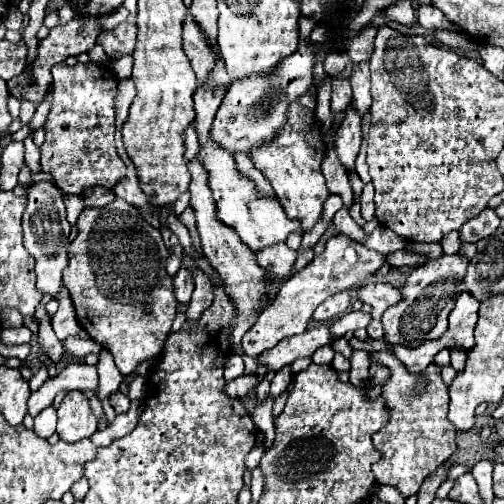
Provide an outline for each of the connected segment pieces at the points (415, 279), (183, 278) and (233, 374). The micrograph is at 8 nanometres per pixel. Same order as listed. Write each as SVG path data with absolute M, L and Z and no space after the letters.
M458 254L440 256L436 260L428 260L426 264L416 266L412 274L406 278L404 286L400 288L402 302L390 306L382 316L386 344L416 348L426 340L440 338L448 328L448 314L456 302L454 284L462 282L466 268L468 268L468 260Z
M184 266L178 270L176 278L174 278L174 296L178 300L178 304L186 306L190 302L190 296L192 296L192 290L194 290L194 282L192 282L192 274L190 270L186 270Z
M230 354L226 358L226 364L224 364L224 380L230 382L238 376L242 376L244 372L244 362L242 362L242 356L236 356L236 354Z

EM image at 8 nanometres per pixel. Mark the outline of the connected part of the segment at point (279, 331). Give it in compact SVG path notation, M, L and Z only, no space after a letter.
M340 234L340 236L330 238L322 256L316 256L306 268L302 268L300 272L296 272L294 276L290 276L286 282L280 284L278 296L270 302L270 306L264 308L264 312L258 316L256 324L242 338L242 348L244 348L246 356L256 358L262 352L274 348L280 340L304 332L312 320L314 310L328 296L348 290L356 284L362 284L366 278L374 276L386 262L388 262L386 254L370 250L348 236Z

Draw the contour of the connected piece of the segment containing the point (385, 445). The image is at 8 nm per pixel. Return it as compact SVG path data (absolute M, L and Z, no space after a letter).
M390 350L374 352L372 356L390 370L390 378L382 386L386 408L390 408L390 420L386 428L380 428L374 434L374 448L378 448L382 458L374 464L372 472L378 484L390 484L408 498L418 494L424 478L456 452L456 430L446 418L448 386L436 364L430 364L424 372L406 372L406 366Z

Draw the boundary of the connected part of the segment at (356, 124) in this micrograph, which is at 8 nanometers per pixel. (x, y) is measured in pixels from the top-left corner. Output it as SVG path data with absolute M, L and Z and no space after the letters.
M348 106L346 120L344 120L342 128L338 128L338 132L336 132L336 154L348 172L356 172L354 162L360 152L360 144L362 144L360 116L356 114L356 110L352 106Z

